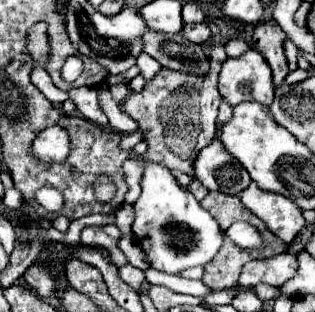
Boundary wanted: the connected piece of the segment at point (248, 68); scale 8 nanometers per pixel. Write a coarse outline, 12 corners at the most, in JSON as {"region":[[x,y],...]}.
{"region":[[255,48],[227,58],[219,92],[229,106],[269,106],[269,64]]}

